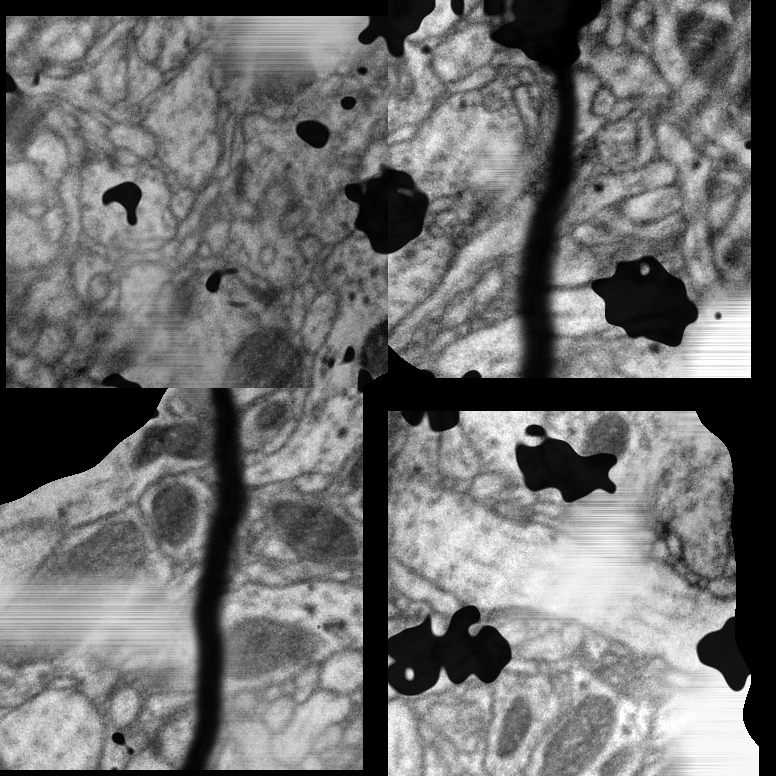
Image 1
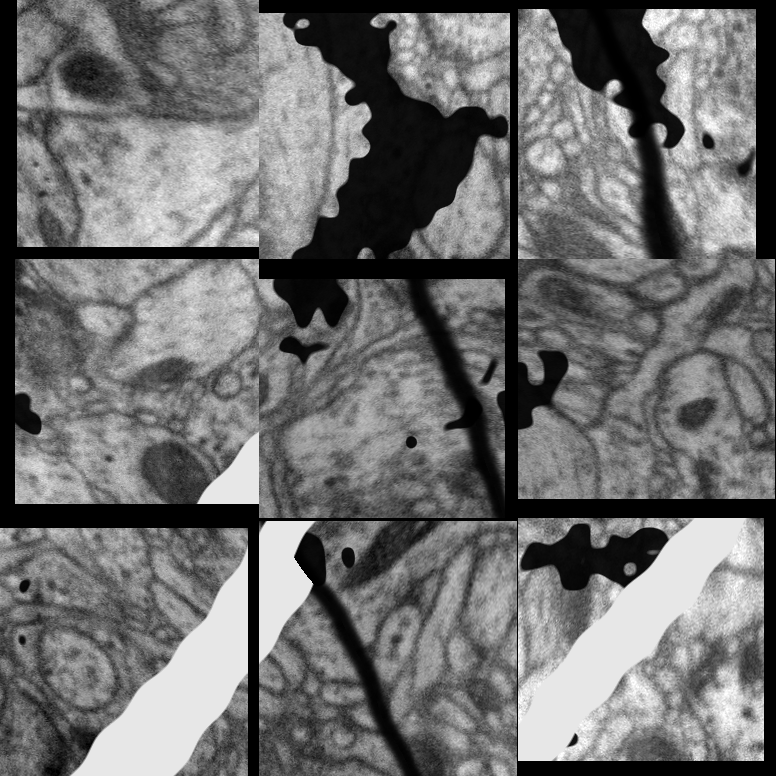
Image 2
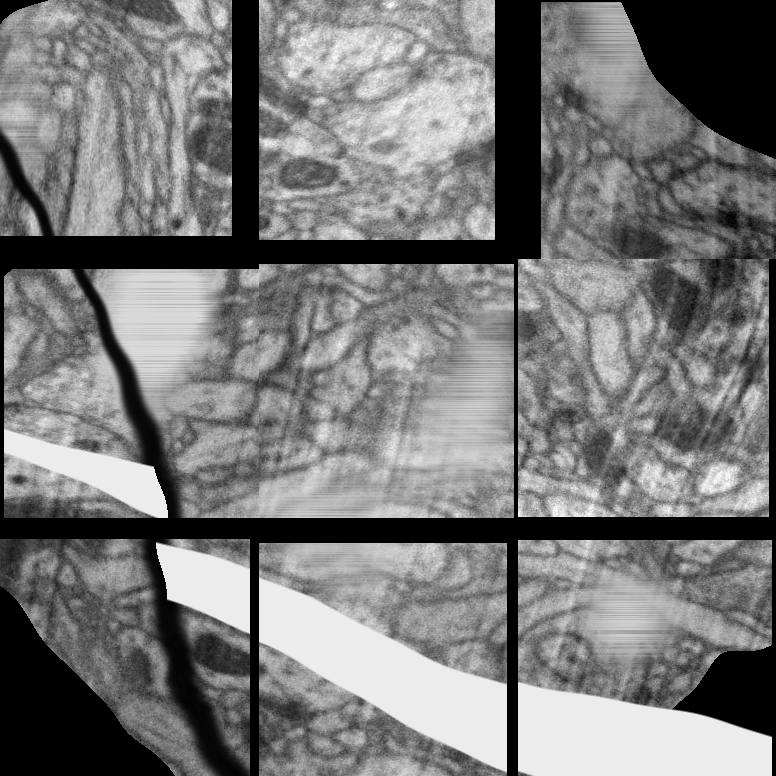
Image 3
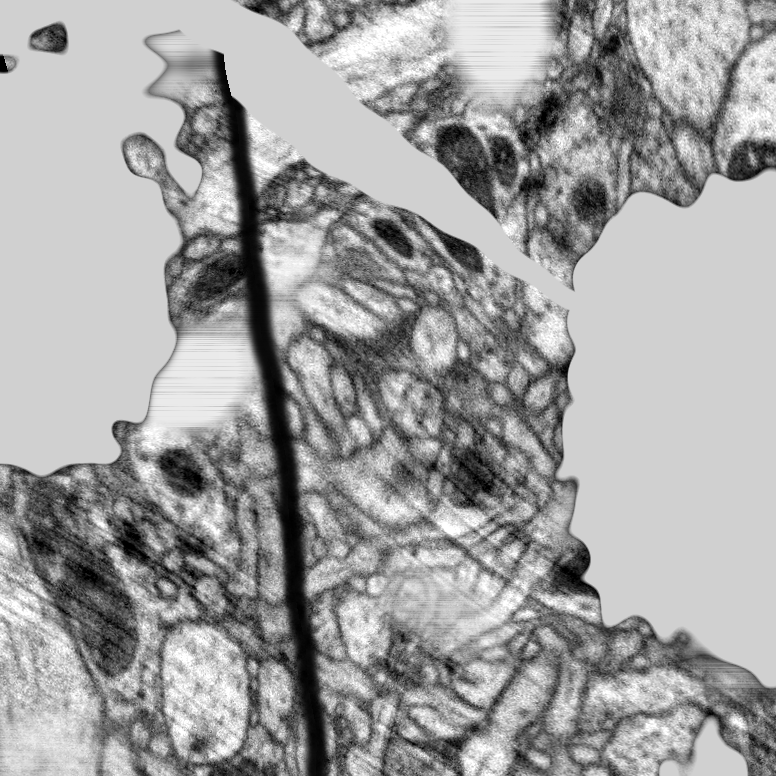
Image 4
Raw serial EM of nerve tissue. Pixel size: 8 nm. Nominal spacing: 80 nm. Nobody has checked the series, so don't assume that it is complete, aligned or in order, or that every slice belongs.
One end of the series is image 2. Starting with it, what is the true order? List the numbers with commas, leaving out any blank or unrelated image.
2, 3, 4, 1

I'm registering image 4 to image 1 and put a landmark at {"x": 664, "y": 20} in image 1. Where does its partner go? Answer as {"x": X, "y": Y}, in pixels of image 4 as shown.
{"x": 361, "y": 496}

